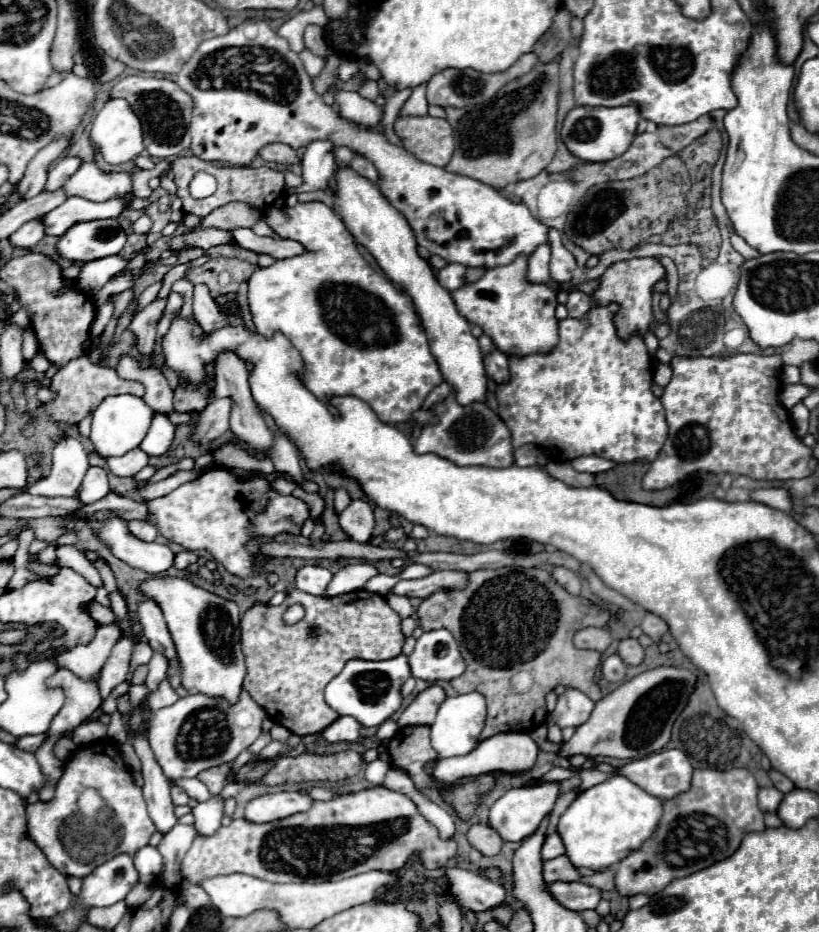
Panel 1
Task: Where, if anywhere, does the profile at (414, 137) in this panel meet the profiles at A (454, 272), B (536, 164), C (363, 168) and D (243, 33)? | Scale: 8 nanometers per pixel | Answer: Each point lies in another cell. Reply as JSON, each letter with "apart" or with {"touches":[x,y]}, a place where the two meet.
{"A":"apart","B":{"touches":[453,139]},"C":"apart","D":{"touches":[422,160]}}

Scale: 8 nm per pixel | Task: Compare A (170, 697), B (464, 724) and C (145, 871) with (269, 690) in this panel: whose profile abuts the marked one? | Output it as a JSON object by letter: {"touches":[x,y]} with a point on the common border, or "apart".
{"A":"apart","B":"apart","C":"apart"}

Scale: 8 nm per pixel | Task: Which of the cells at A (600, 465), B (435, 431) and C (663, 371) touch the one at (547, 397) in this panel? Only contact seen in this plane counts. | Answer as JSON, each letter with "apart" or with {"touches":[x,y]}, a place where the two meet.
{"A":{"touches":[597,455]},"B":{"touches":[508,428]},"C":{"touches":[653,372]}}

